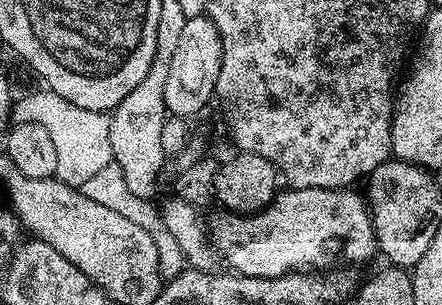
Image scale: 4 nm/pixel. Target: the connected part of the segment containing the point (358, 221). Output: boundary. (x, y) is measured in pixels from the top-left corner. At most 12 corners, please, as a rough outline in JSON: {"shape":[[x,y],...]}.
{"shape":[[286,188],[208,218],[242,277],[361,265],[378,252],[356,188]]}

